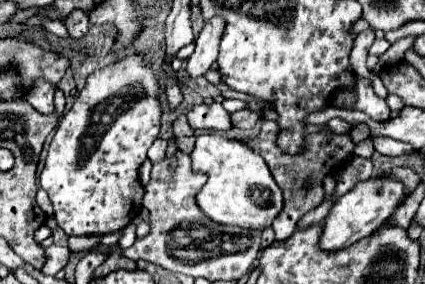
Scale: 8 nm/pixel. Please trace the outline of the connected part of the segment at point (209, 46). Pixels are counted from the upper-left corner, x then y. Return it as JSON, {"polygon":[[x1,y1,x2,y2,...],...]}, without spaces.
{"polygon":[[215,17,215,21,205,21,205,27,195,41,195,53,187,61,187,73,191,79,205,77,205,73,217,61,221,33,223,33,223,21,219,21,219,17]]}

